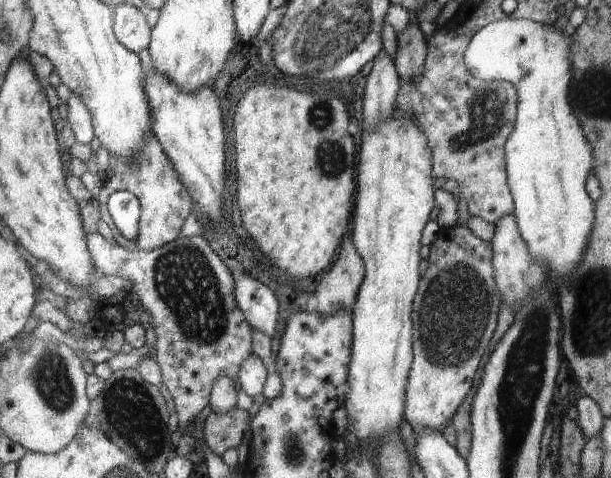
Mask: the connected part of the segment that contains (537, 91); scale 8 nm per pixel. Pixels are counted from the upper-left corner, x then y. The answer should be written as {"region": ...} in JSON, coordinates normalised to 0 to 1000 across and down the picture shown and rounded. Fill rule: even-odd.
{"region":[[[813,40],[805,48],[795,50],[791,59],[786,59],[768,84],[761,109],[759,128],[766,138],[768,151],[782,165],[787,163],[794,169],[802,161],[815,161],[820,169],[833,169],[848,192],[848,224],[845,226],[845,257],[840,276],[831,285],[828,299],[825,301],[825,320],[828,335],[828,366],[830,385],[841,423],[840,448],[845,456],[845,467],[856,496],[856,502],[864,515],[864,525],[882,544],[894,544],[897,561],[905,561],[908,577],[915,590],[921,590],[921,577],[939,567],[941,556],[954,536],[956,523],[961,515],[961,496],[967,490],[971,462],[972,462],[972,423],[964,414],[959,400],[959,377],[969,360],[972,349],[972,331],[964,305],[964,295],[956,282],[954,270],[949,266],[948,251],[941,247],[939,234],[933,224],[933,209],[930,207],[930,184],[933,182],[935,167],[935,67],[917,65],[908,56],[908,50],[897,52],[866,40]]]}

